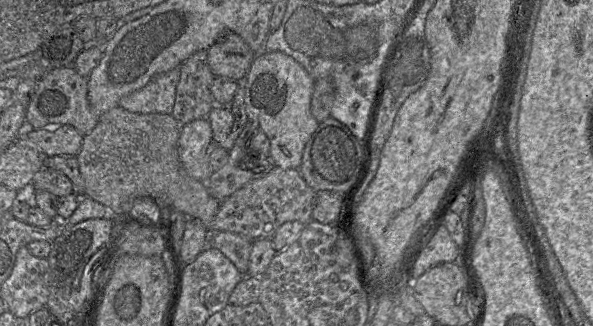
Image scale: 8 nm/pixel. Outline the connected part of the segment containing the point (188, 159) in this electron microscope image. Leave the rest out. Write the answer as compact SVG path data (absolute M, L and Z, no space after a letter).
M207 118L181 127L178 139L180 162L189 176L201 182L207 182L212 173L208 162L208 147L212 141L212 129Z

